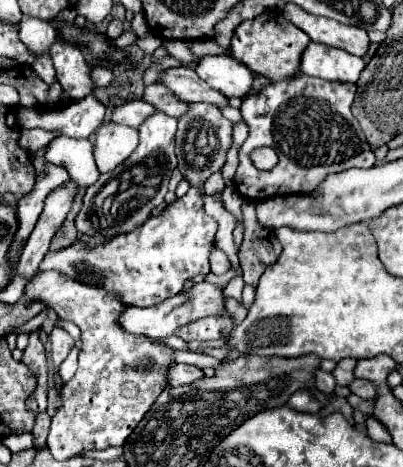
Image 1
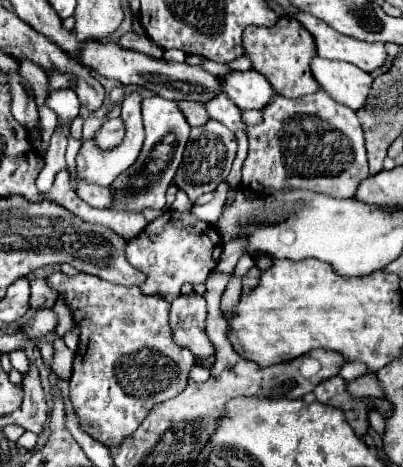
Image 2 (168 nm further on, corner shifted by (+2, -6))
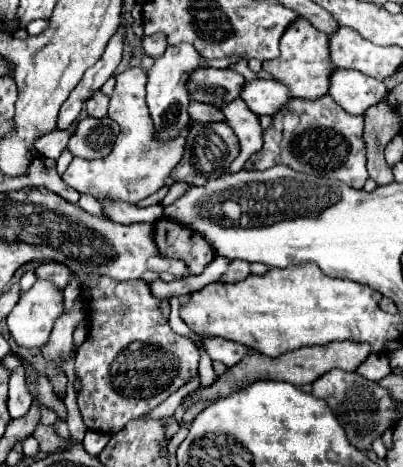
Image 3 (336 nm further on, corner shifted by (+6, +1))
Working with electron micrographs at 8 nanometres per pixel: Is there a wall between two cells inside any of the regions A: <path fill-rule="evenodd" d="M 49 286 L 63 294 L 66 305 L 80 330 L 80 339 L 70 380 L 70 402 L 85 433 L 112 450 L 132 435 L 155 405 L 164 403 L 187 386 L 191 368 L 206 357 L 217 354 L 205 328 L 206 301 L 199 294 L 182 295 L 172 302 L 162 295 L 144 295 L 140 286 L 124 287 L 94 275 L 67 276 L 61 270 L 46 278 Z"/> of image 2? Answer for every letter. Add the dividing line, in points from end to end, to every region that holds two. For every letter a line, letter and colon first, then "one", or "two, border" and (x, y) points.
A: two, border (171, 302), (168, 322), (173, 339), (178, 344), (186, 346), (199, 360)

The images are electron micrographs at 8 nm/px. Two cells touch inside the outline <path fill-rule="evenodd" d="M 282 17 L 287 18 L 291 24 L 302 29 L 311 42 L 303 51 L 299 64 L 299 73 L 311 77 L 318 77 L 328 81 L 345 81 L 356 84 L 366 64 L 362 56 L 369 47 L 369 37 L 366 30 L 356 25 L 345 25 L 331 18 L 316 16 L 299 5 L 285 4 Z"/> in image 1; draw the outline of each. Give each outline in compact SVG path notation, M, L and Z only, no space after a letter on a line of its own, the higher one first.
M285 4L282 17L287 18L291 24L307 33L311 41L319 44L345 49L356 56L363 56L369 47L370 38L366 30L356 25L345 25L331 18L304 12L299 5Z
M311 41L301 55L299 73L328 81L356 84L365 66L362 56Z

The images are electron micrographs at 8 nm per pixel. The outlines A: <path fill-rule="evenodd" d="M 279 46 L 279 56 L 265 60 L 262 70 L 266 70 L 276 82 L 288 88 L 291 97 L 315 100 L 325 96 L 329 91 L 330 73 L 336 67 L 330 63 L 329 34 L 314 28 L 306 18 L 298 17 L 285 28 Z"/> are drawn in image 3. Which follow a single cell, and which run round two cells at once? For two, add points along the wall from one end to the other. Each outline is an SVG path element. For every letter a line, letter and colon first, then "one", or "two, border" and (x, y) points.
A: one

